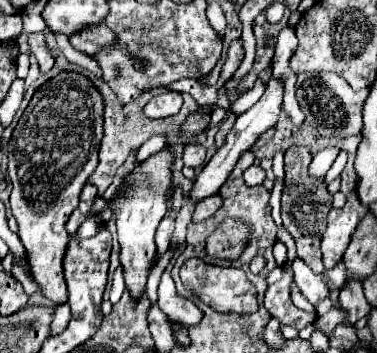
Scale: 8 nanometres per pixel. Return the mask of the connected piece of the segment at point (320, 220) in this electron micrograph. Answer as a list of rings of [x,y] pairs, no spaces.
[[[289,147],[285,151],[285,189],[281,197],[281,217],[283,225],[287,231],[313,231],[313,247],[307,243],[299,245],[301,255],[311,263],[313,261],[313,271],[321,273],[323,263],[319,255],[319,239],[323,235],[323,227],[327,225],[327,213],[333,207],[333,195],[327,191],[325,177],[313,177],[309,175],[309,163],[313,155],[309,147]]]

